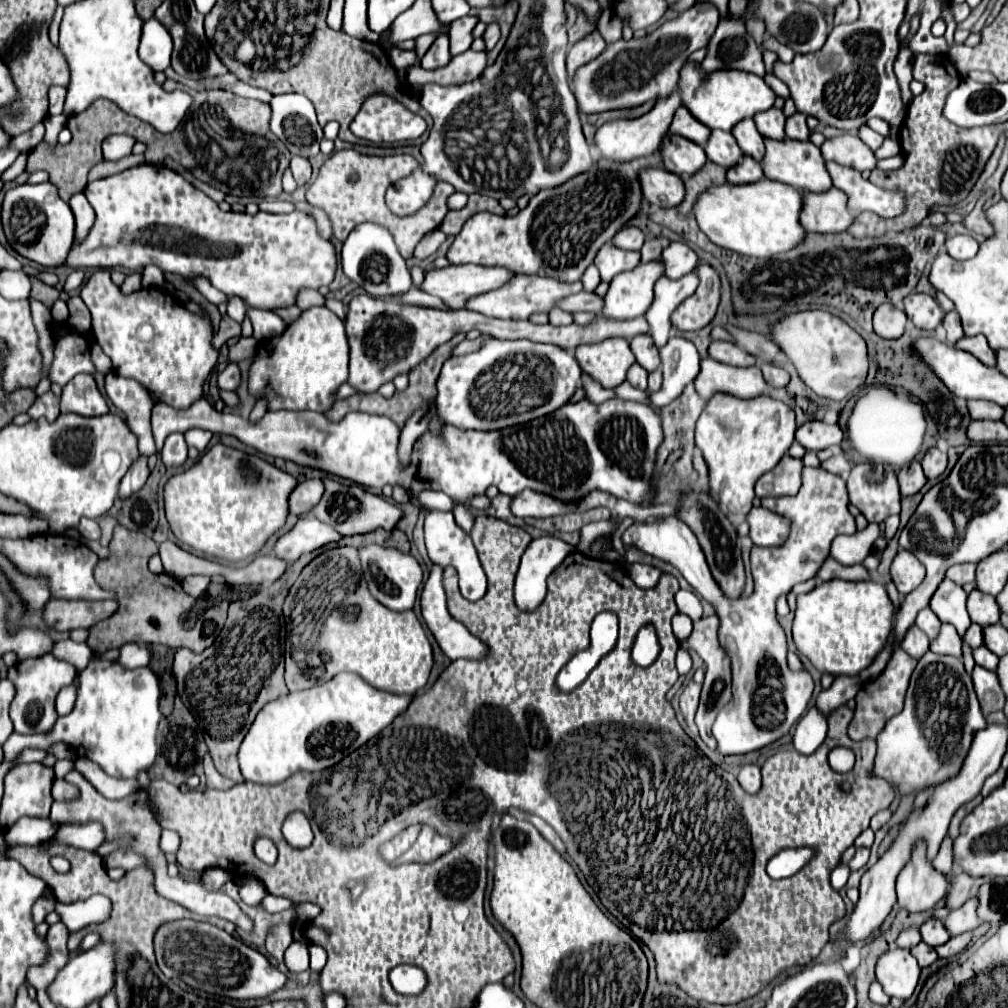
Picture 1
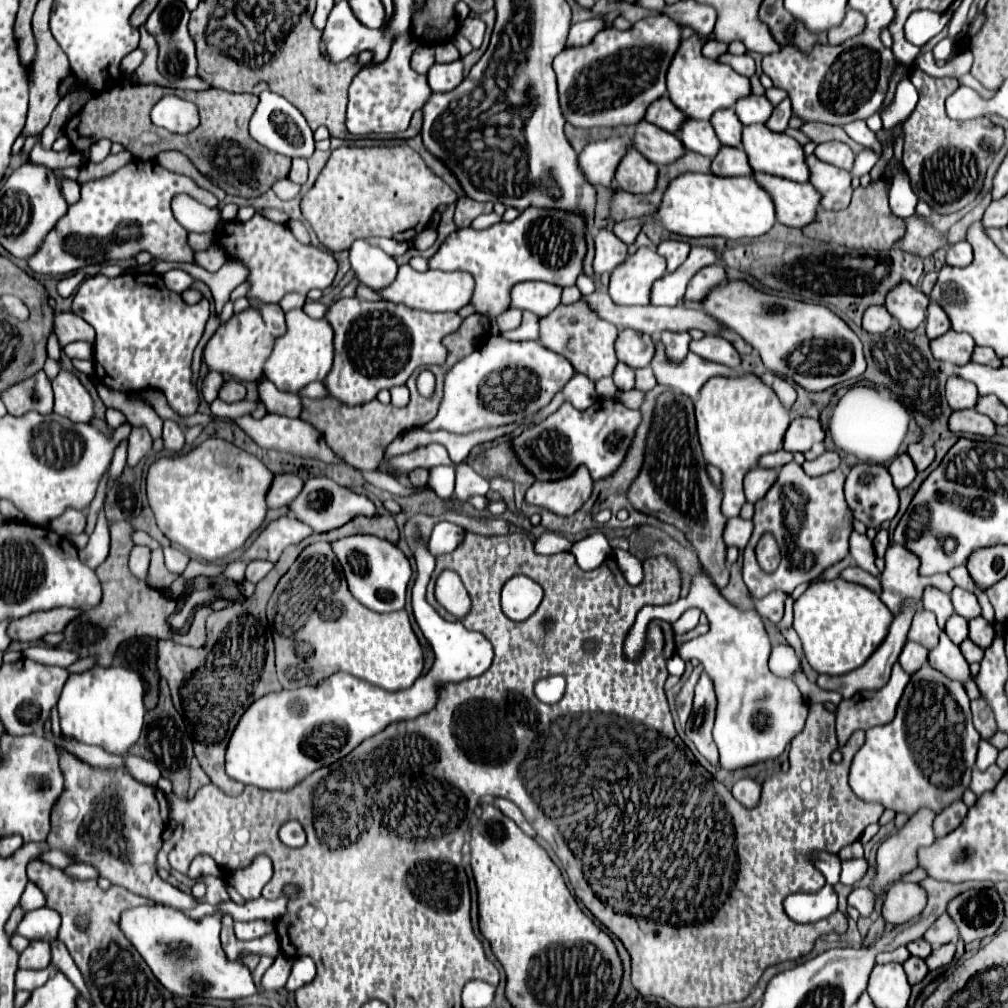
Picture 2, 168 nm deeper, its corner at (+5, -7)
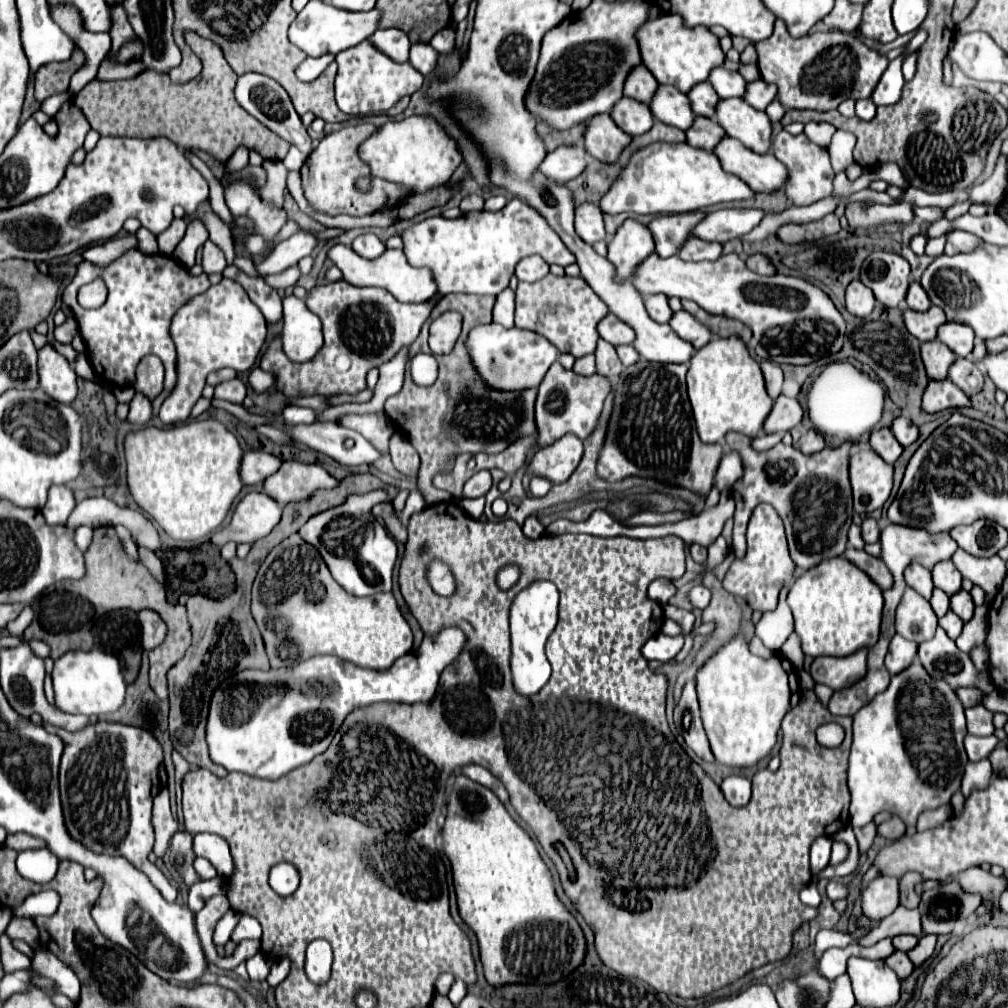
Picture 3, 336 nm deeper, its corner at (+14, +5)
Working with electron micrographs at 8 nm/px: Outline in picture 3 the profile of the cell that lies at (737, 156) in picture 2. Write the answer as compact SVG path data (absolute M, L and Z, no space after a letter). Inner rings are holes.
M694 116L692 126L684 134L690 146L704 148L704 150L712 150L716 142L724 136L722 128L718 128L718 122L712 118L704 118L704 116Z

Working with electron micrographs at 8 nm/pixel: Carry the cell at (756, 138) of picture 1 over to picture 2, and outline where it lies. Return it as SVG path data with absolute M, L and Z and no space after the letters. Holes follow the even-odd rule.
M725 110L725 112L715 112L711 118L711 124L715 128L715 134L723 146L731 148L741 148L741 130L743 124L735 116L735 110Z

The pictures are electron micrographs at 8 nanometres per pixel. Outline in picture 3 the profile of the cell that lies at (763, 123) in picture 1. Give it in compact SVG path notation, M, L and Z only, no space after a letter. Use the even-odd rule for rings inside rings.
M718 66L710 72L708 82L714 86L714 90L720 98L734 98L734 96L742 98L742 92L746 88L746 80L738 72L730 72L722 66Z

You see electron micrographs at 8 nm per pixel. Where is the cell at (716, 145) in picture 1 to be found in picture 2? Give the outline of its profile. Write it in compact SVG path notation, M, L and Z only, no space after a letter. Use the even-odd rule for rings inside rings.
M687 120L679 138L687 150L693 150L707 158L715 158L721 150L719 138L715 136L715 130L707 120Z

